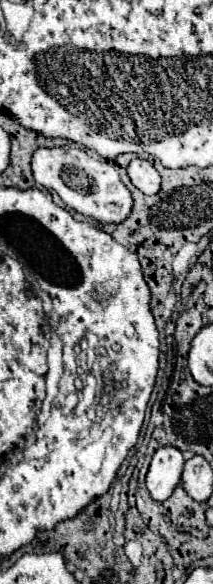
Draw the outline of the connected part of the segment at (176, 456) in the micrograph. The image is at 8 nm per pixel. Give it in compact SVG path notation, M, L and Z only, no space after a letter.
M172 445L156 449L148 475L146 475L146 487L156 501L164 501L172 495L174 487L180 483L184 457L180 449L174 449Z

